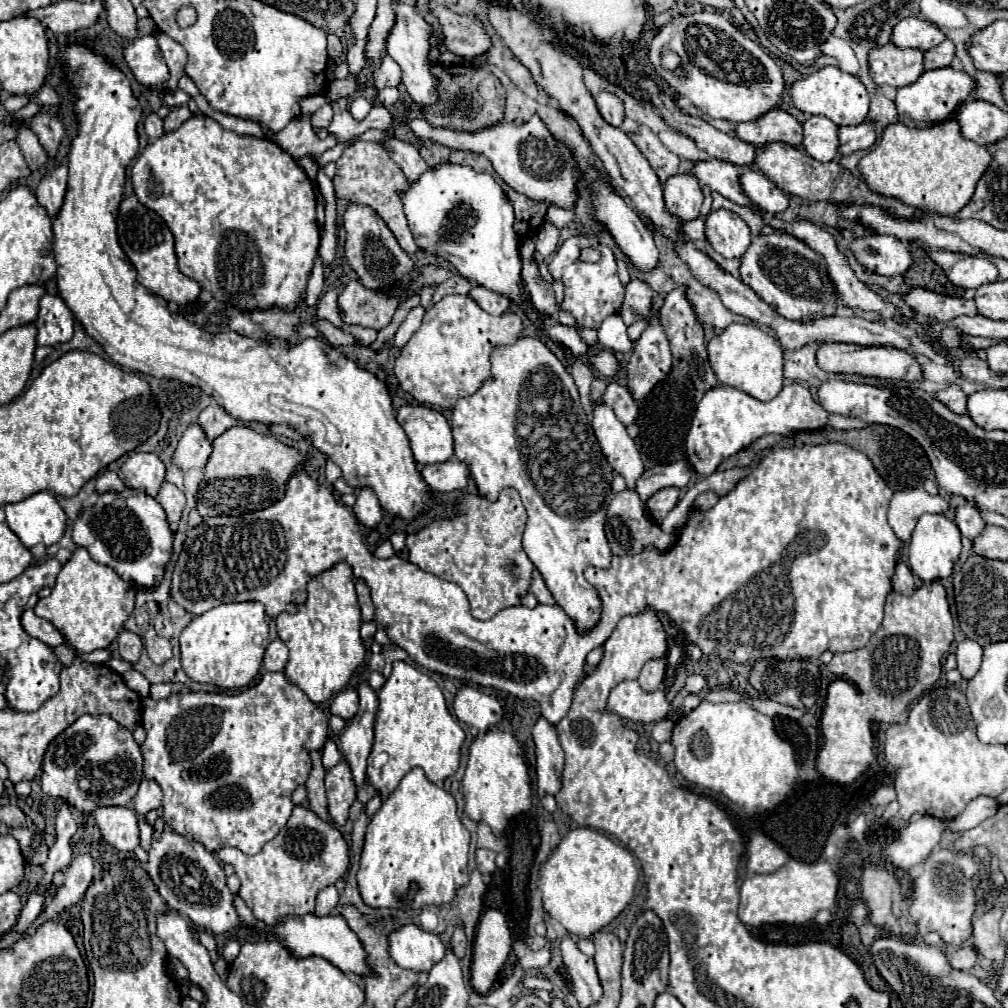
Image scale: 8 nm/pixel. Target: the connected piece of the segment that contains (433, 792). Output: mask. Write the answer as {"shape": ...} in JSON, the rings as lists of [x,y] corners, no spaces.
{"shape":[[[422,768],[410,770],[400,786],[382,802],[378,814],[370,820],[358,866],[358,890],[366,906],[392,910],[420,910],[424,906],[446,906],[456,898],[458,888],[468,884],[468,848],[470,834],[458,818],[454,798],[426,780]]]}

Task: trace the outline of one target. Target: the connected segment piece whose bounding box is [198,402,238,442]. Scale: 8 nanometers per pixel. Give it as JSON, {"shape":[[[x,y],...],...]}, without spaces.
{"shape":[[[212,402],[206,410],[202,410],[202,414],[198,418],[198,424],[200,424],[200,428],[204,428],[204,434],[212,442],[222,432],[226,432],[228,428],[232,428],[234,424],[238,424],[238,420],[232,418],[230,414],[226,414],[224,408],[220,408],[216,402]]]}

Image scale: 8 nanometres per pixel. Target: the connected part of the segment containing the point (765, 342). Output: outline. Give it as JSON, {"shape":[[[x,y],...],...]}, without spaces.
{"shape":[[[730,324],[708,342],[708,360],[722,384],[734,386],[756,400],[768,402],[782,390],[782,346],[756,324]]]}

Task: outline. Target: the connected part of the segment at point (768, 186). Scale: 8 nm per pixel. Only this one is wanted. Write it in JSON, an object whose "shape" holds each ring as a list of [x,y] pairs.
{"shape":[[[760,170],[742,172],[740,184],[744,188],[744,194],[760,210],[766,210],[770,214],[778,214],[790,206],[790,196],[784,190],[776,188],[776,184],[772,184]]]}

